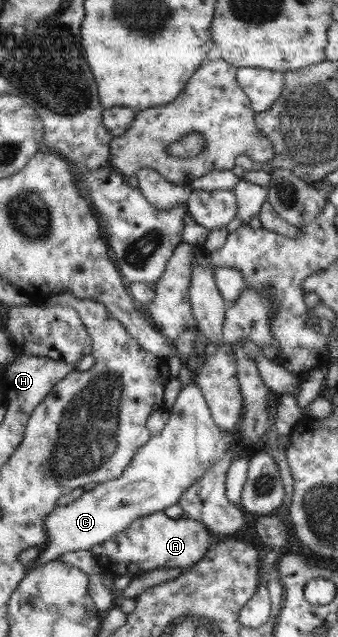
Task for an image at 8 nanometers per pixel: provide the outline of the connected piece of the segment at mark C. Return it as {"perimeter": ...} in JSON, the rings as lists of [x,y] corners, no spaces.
{"perimeter":[[[197,379],[183,386],[175,404],[169,411],[168,421],[158,436],[150,437],[148,442],[141,446],[134,454],[132,462],[125,467],[122,477],[111,481],[98,483],[84,490],[83,494],[66,505],[55,505],[54,509],[44,519],[44,530],[48,534],[48,542],[36,558],[36,565],[48,563],[58,558],[60,554],[75,550],[90,551],[93,546],[110,540],[114,535],[121,533],[134,519],[154,512],[162,512],[168,506],[178,504],[182,492],[192,486],[222,457],[230,448],[235,435],[232,432],[222,431],[199,390]]]}

